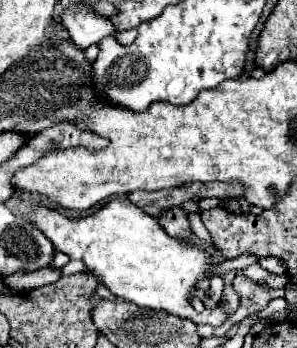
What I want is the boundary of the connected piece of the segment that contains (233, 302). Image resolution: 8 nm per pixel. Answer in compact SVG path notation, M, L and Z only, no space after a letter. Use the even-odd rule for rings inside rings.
M230 270L223 275L224 289L219 301L220 306L224 306L230 314L236 312L236 308L240 306L240 300L238 300L238 292L236 292L232 286L232 281L237 274L237 270Z

